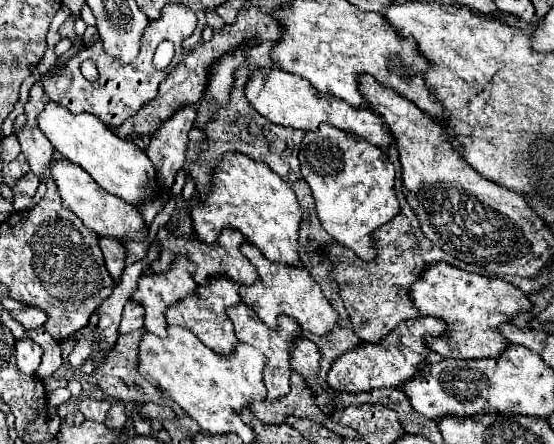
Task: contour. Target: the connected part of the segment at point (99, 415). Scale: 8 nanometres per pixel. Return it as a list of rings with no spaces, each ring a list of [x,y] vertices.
[[[83,399],[79,403],[79,411],[85,415],[89,421],[99,421],[103,423],[107,417],[107,411],[111,409],[109,401],[97,401],[97,399]]]

